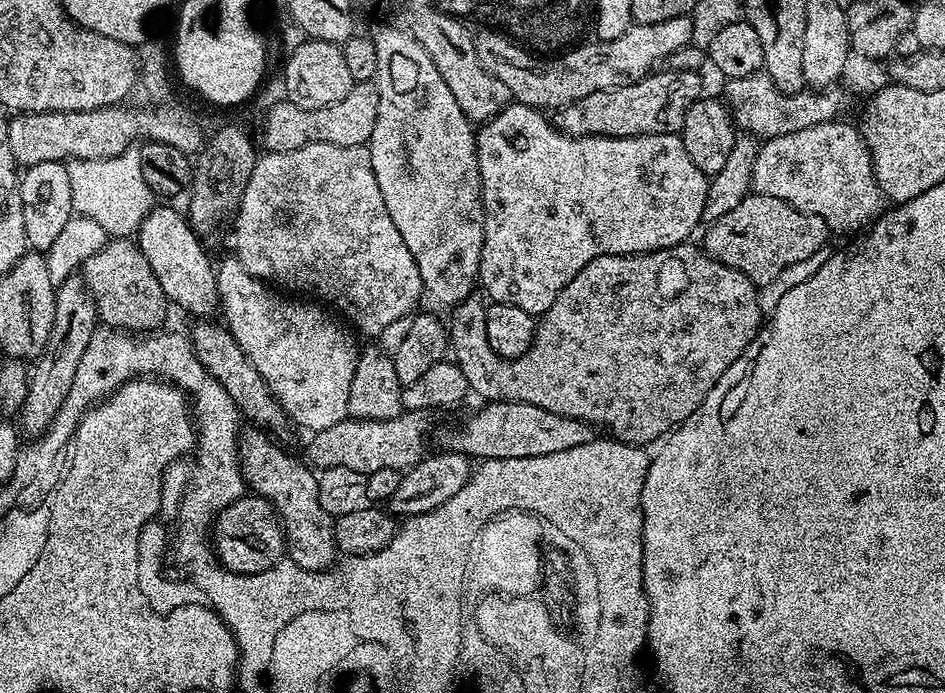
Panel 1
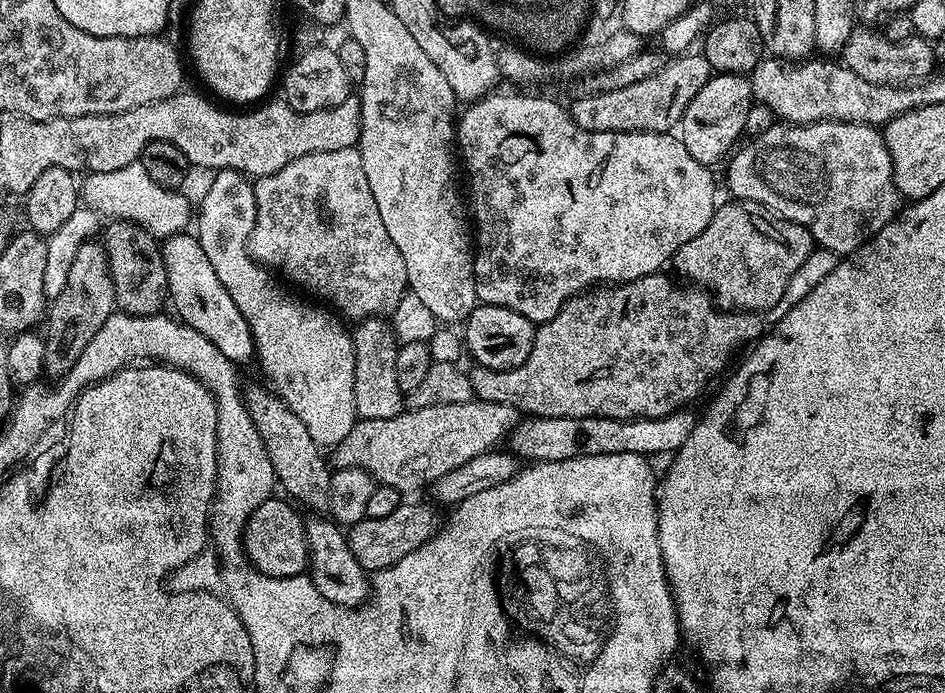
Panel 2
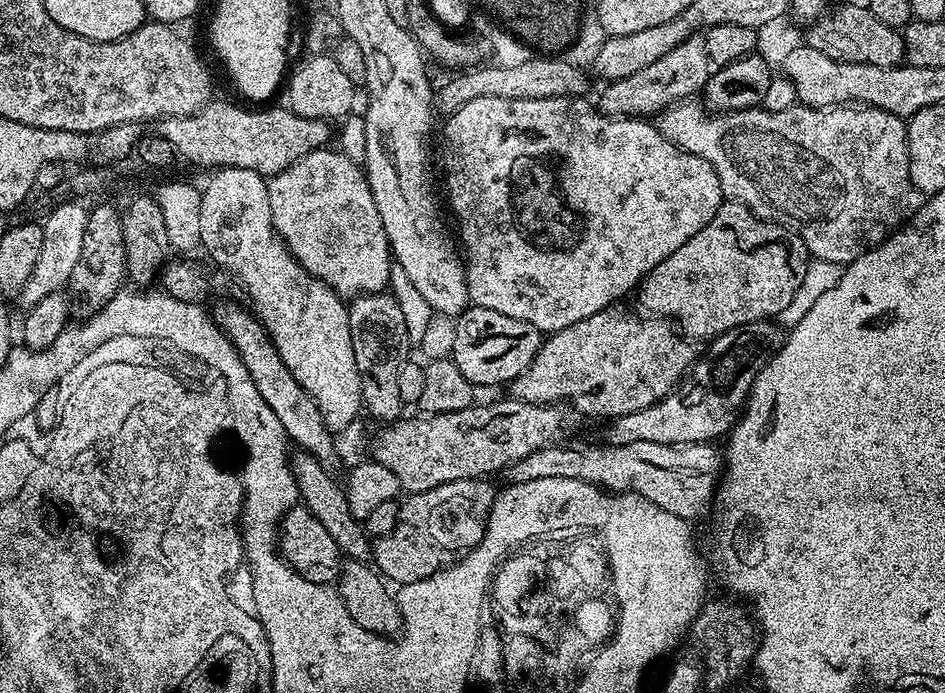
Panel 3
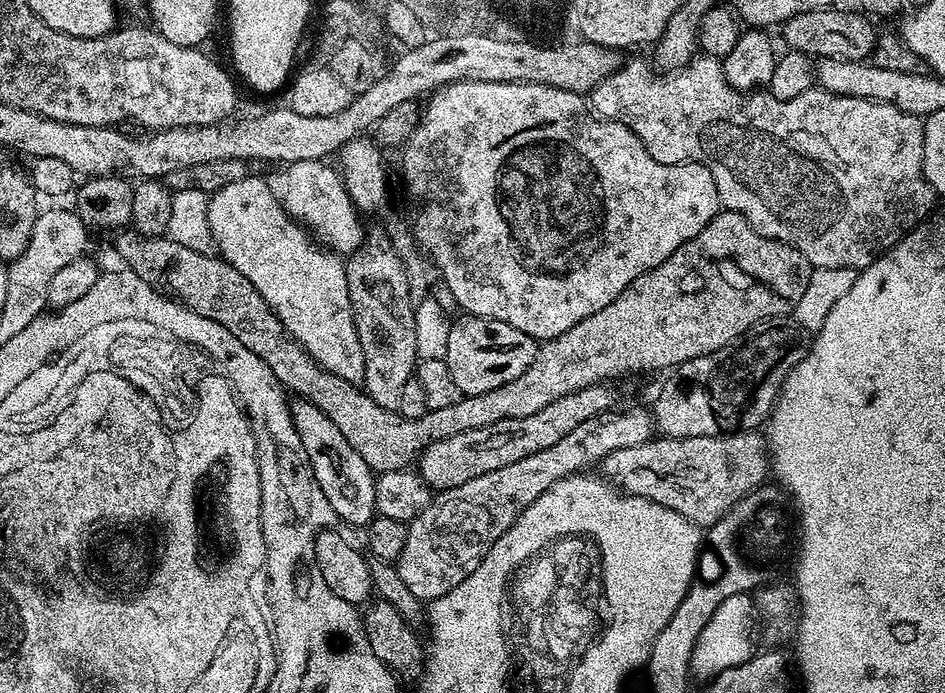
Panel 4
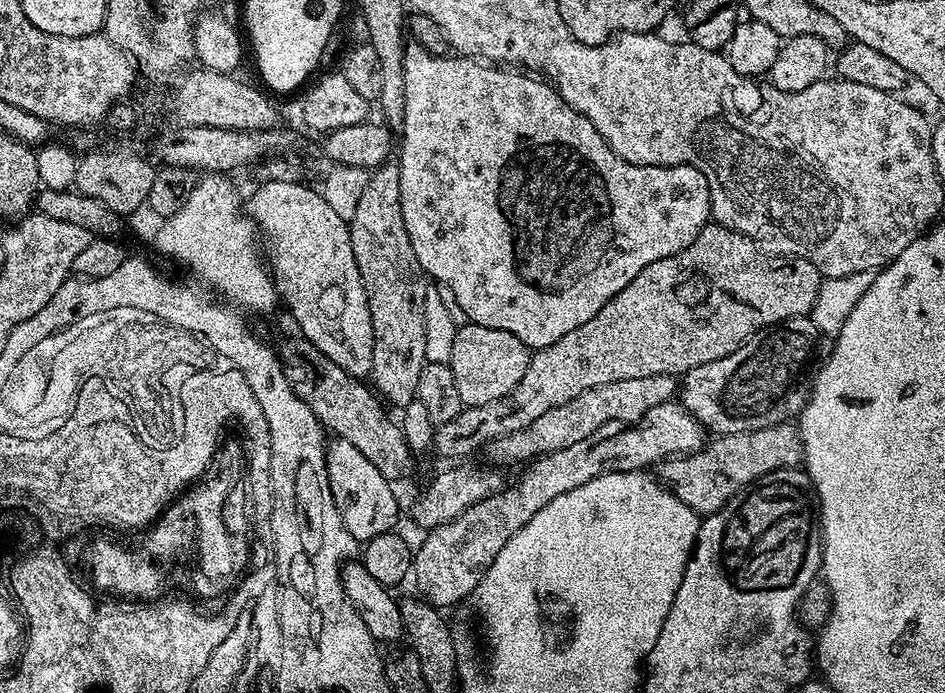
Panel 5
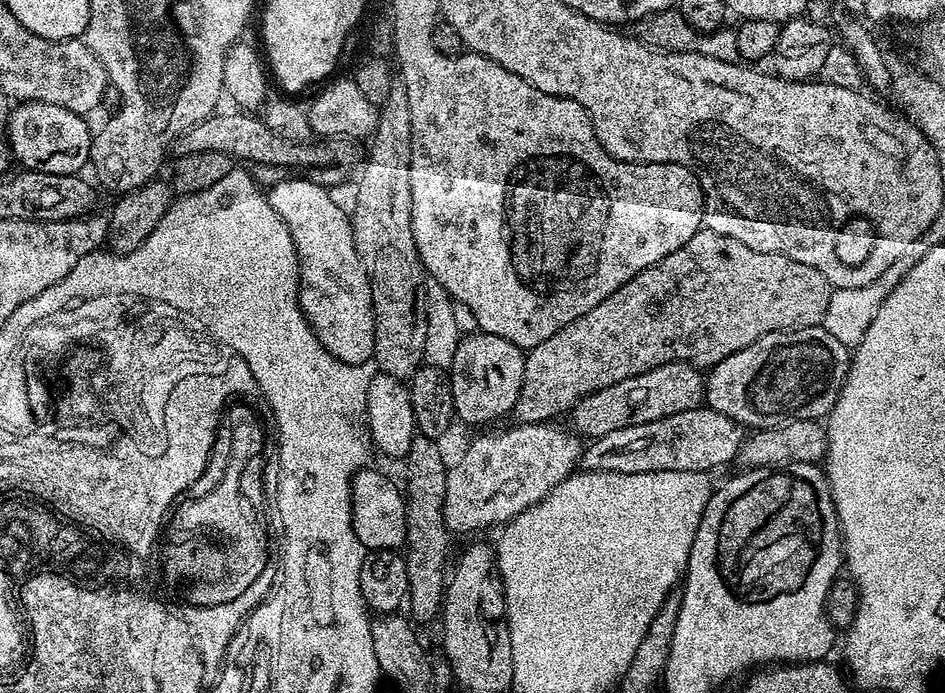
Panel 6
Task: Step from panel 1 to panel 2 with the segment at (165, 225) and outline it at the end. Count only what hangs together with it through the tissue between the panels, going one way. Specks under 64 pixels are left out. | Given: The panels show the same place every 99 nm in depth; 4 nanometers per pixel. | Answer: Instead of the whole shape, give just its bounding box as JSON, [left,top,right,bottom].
[162,234,257,366]

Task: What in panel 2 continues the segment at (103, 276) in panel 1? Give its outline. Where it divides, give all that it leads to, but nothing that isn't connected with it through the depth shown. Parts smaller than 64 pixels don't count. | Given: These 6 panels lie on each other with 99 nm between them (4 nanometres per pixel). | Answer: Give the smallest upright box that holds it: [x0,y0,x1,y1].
[102,218,169,316]

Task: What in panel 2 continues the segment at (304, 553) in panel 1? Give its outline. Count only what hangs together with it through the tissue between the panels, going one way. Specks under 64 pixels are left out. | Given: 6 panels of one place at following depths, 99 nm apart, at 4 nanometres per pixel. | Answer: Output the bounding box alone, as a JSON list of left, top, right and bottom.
[304,514,369,608]

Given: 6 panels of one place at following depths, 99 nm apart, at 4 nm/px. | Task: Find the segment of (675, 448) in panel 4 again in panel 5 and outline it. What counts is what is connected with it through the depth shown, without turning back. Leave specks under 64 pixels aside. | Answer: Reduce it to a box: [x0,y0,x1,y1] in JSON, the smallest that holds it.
[658,422,804,514]

